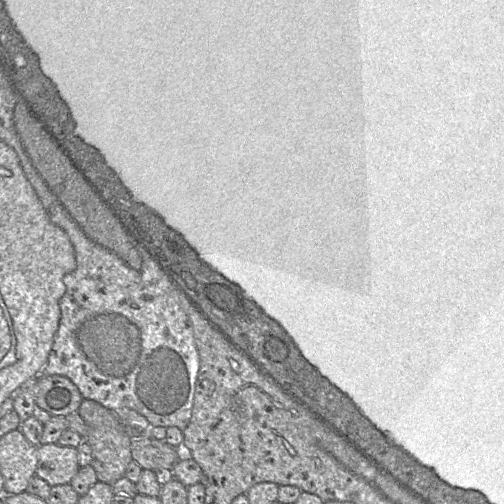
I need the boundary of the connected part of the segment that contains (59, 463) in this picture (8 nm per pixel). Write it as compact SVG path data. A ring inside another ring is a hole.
M58 444L37 446L37 467L35 475L49 486L69 484L78 472L78 452L75 447Z

